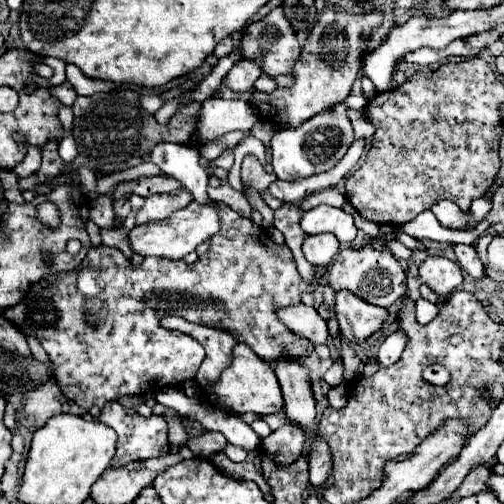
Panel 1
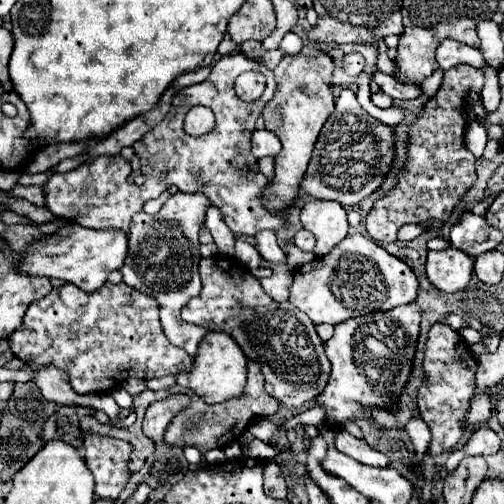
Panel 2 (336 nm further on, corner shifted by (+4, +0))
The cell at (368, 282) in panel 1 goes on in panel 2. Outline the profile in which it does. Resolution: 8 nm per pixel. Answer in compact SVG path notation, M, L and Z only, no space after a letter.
M352 233L346 235L328 255L316 257L296 269L288 301L304 311L316 325L338 325L352 317L412 303L416 291L418 279L402 259L390 255L362 233Z

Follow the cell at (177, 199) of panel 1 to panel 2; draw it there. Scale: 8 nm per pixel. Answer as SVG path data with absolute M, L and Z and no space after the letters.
M182 193L168 197L164 207L156 215L148 215L144 211L132 217L132 225L128 231L128 255L124 265L120 267L122 281L132 289L154 297L160 305L160 321L166 337L172 345L182 347L190 357L196 355L200 339L208 333L198 325L190 325L182 321L180 309L202 289L198 277L198 261L200 261L200 241L198 231L204 225L206 209L210 207L210 199L204 193Z

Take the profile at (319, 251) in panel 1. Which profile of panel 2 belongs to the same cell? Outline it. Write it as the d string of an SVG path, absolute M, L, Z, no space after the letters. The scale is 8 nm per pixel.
M300 229L298 233L296 233L296 237L294 237L294 245L298 247L298 249L302 249L302 251L312 251L314 249L314 235L310 233L310 231L306 231L306 229Z

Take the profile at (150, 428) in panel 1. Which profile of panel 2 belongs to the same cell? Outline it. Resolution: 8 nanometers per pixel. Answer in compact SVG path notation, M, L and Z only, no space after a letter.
M86 435L84 449L86 465L96 479L94 495L98 499L118 499L120 491L130 479L128 461L132 447L114 437Z

